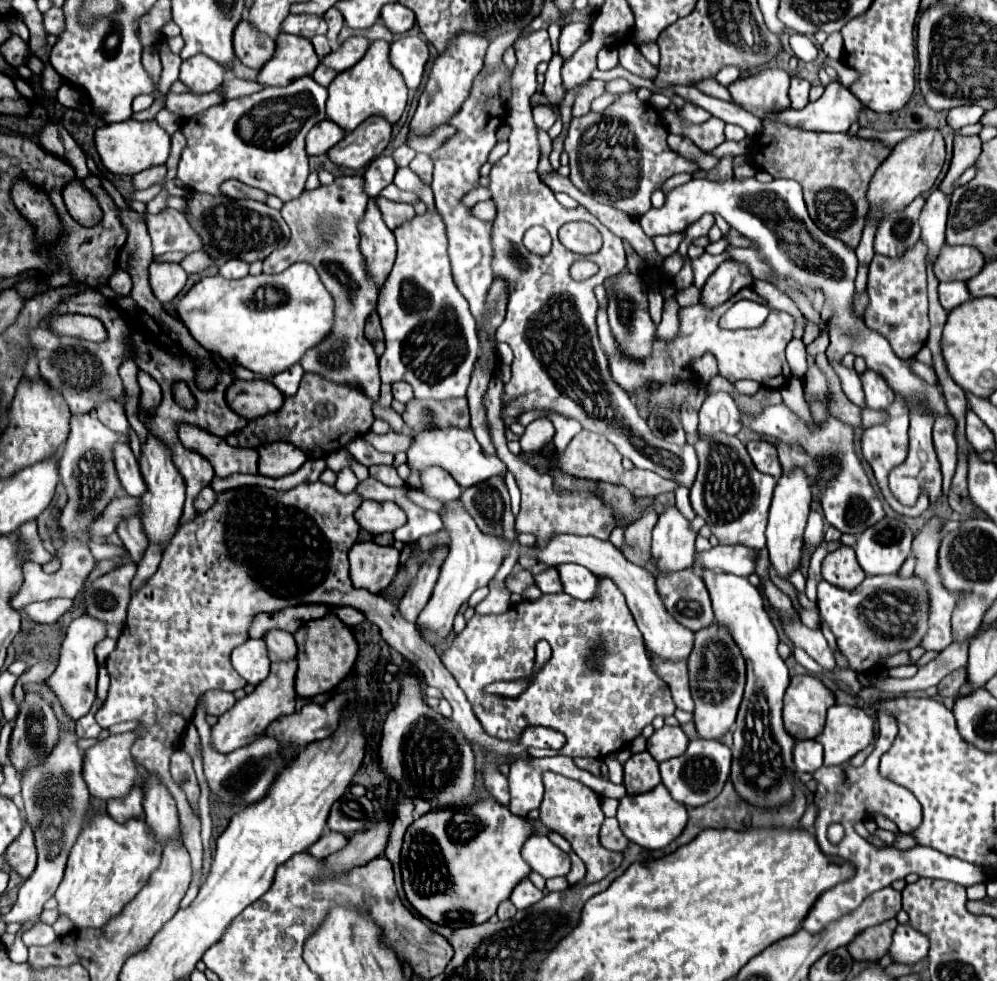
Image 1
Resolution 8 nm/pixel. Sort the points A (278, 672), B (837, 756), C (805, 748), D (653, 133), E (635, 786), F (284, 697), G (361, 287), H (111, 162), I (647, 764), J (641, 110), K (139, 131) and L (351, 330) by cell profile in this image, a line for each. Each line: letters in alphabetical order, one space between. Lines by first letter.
A F
B
C
D J
E I
G L
H K

